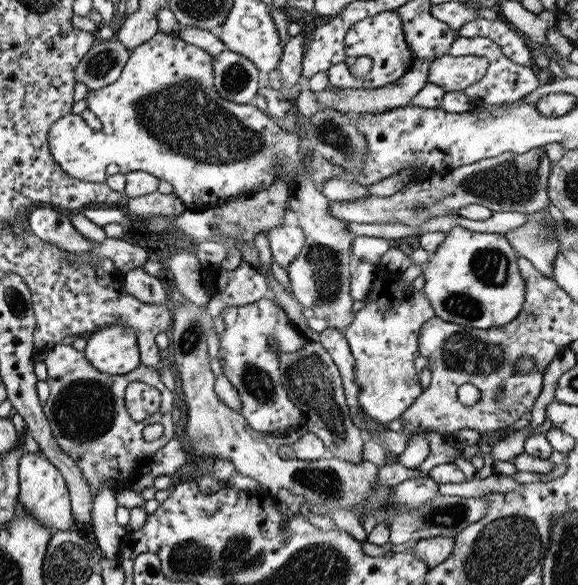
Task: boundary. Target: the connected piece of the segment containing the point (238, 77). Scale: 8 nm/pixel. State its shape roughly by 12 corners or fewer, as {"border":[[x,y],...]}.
{"border":[[225,49],[211,59],[212,86],[235,104],[257,96],[261,75]]}

